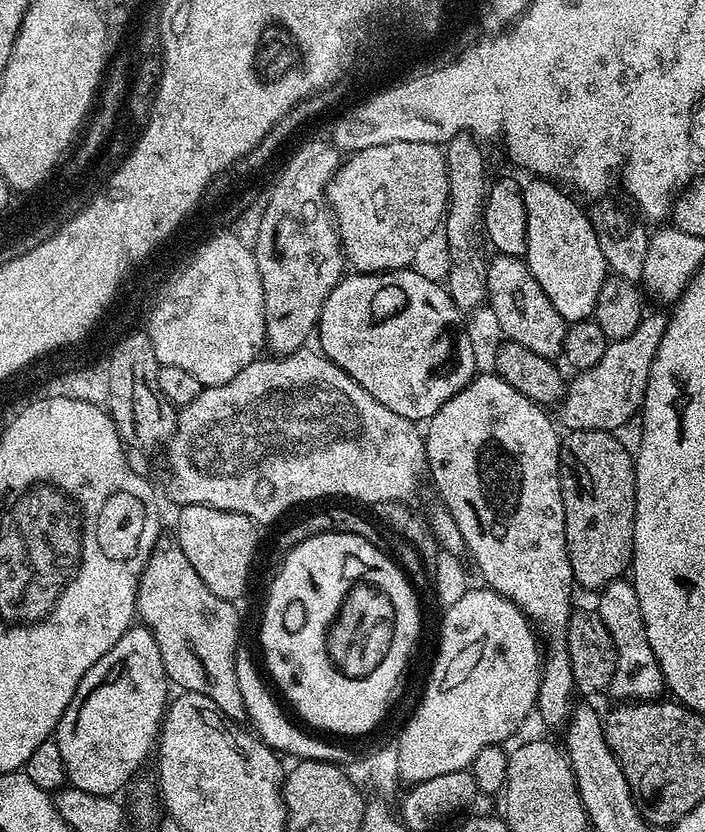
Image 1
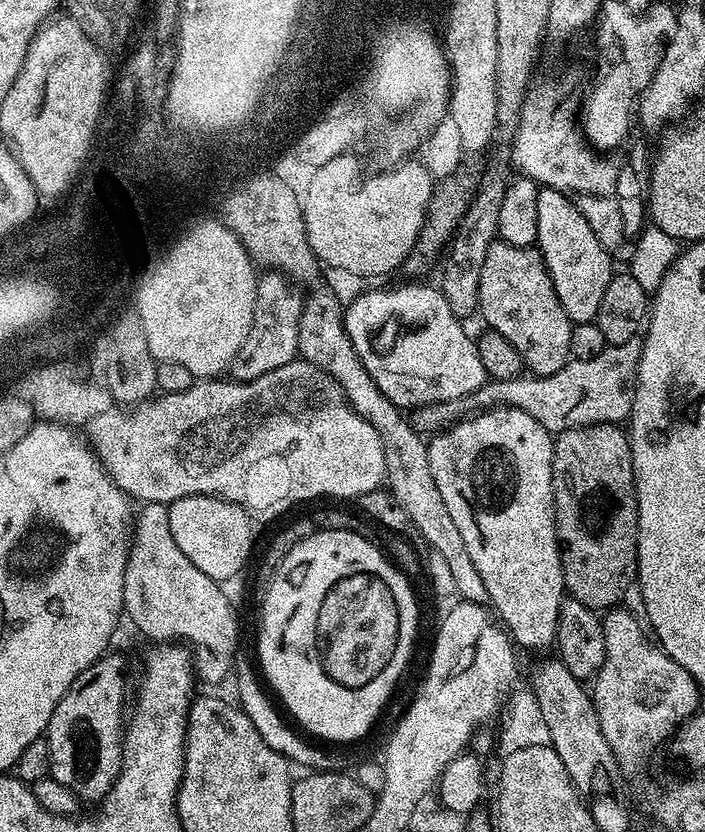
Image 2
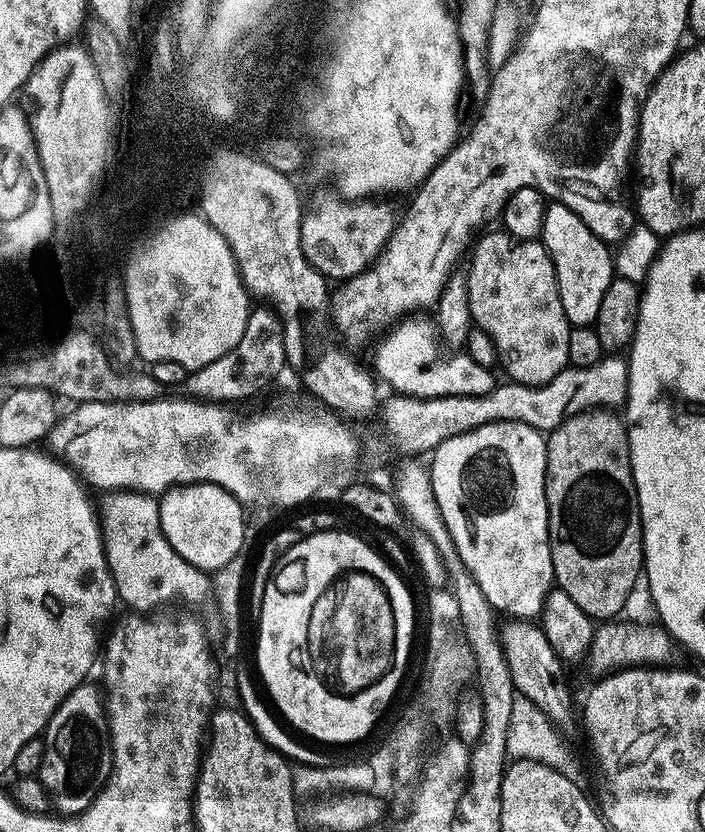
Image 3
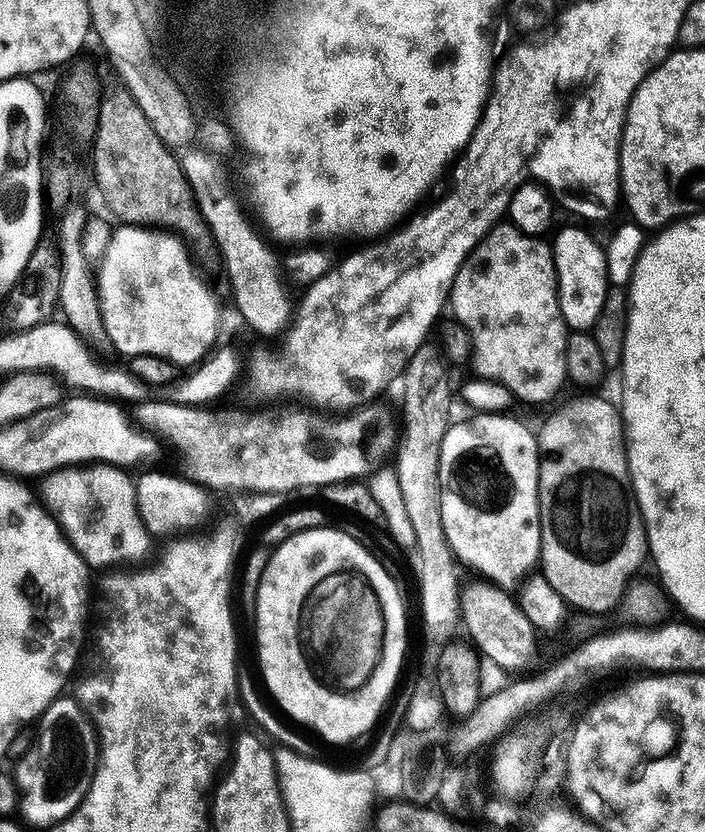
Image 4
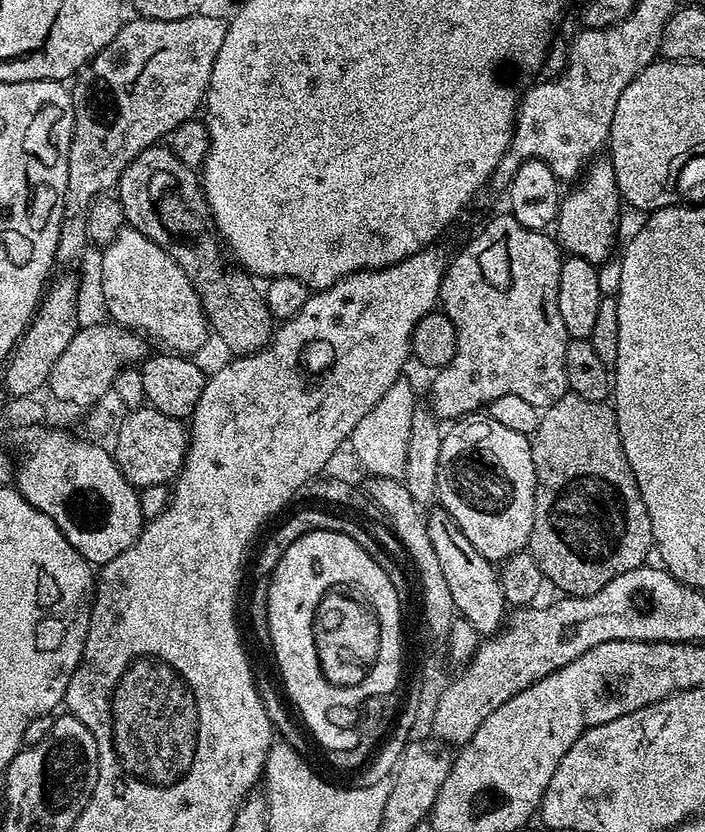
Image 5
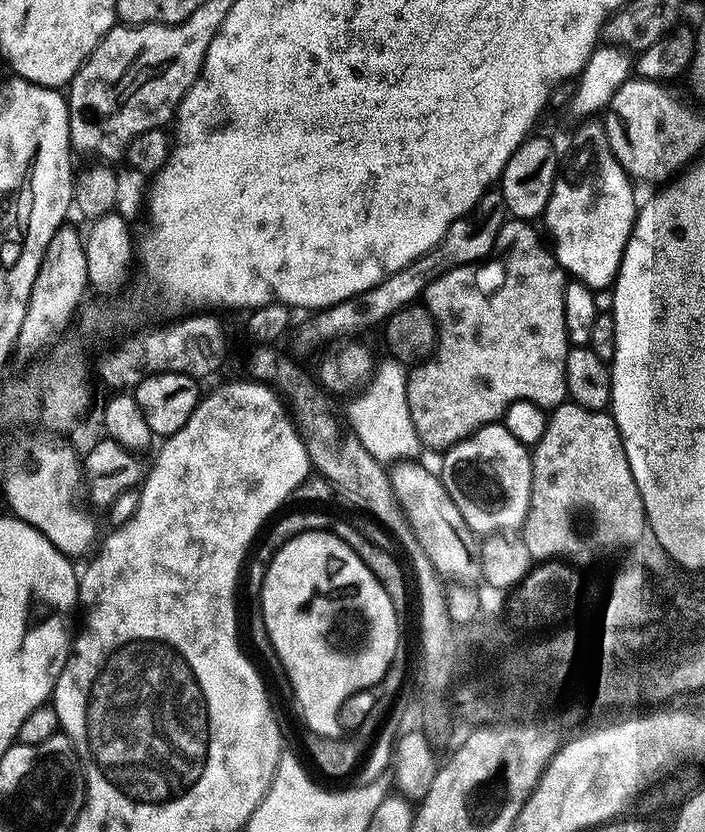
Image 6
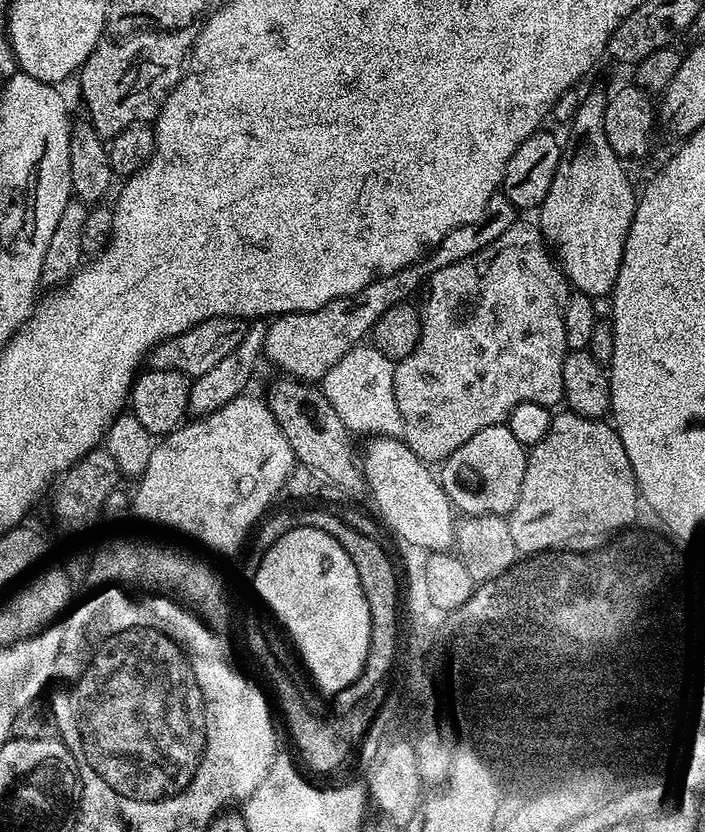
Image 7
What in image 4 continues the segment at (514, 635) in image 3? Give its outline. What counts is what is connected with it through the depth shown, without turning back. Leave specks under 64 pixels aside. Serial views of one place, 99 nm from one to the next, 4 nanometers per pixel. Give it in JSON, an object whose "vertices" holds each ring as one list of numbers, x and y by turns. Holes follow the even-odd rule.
{"vertices":[[479,582,480,584,463,585,460,594,460,615,462,617,462,628,468,631,467,639,474,643,474,647,485,661,493,660,500,668,524,668,532,658,532,654,536,650,537,629,533,628,530,618,526,618,526,614,522,614,519,603,515,599,512,600,505,589,491,583]]}

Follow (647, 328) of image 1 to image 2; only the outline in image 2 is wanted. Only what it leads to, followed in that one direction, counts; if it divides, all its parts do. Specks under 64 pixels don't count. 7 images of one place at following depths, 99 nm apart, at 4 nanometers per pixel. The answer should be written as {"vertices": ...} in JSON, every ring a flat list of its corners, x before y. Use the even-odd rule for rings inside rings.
{"vertices":[[635,336,630,338,630,342,605,346,602,354,598,354,598,358,569,359,568,364,562,366,562,370,558,370,558,374,549,376,521,374,506,381,489,379,478,391,468,396,447,400,441,404,417,407,414,412,415,427,421,433,435,434,452,427,469,414,499,407,517,408,530,414,530,418,534,418,534,422,542,425,549,434,559,434,571,428,581,428,591,424,619,425,627,421,632,414,638,366,643,349,643,339]]}

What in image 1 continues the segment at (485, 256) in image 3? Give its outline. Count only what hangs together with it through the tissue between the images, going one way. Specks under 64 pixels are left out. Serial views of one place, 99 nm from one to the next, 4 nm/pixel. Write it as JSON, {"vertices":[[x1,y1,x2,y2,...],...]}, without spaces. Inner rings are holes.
{"vertices":[[493,255,488,260,488,299,487,307,492,307,500,328,507,339,521,343,535,354,556,358,564,350,564,330,566,322,558,310,554,310,554,302,546,298,542,286,538,286,538,278,530,274,527,259,519,256]]}

